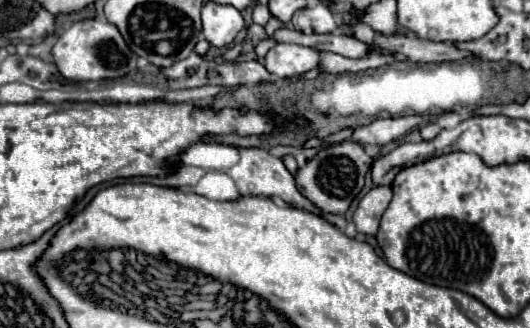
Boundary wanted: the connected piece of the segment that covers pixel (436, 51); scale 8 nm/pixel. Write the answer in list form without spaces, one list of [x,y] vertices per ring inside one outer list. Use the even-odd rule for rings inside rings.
[[[376,33],[374,45],[384,51],[398,53],[400,57],[406,57],[410,61],[420,61],[420,63],[446,63],[446,61],[462,61],[474,57],[472,53],[454,47],[452,43],[422,41],[416,35],[404,35],[404,33],[392,37]]]

